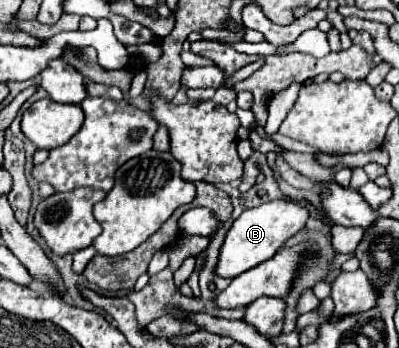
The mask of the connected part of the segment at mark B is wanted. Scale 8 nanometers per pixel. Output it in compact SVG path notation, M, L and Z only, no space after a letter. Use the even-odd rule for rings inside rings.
M269 201L263 203L255 209L247 209L239 215L239 219L233 221L231 229L225 235L225 241L219 249L219 261L215 265L215 273L219 277L227 277L233 279L241 273L245 273L247 269L271 259L289 237L293 237L299 229L305 227L305 221L309 217L307 207L293 203L293 201Z

